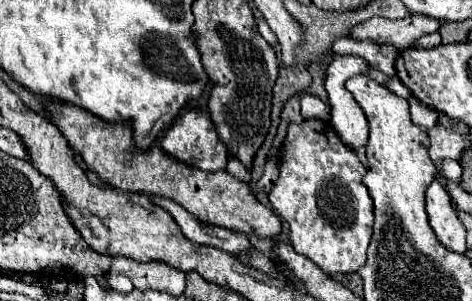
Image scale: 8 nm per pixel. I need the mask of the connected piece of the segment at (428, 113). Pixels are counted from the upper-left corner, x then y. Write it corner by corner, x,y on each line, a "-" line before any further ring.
410,97
410,113
412,113
412,123
422,127
424,131
432,129
436,125
436,113
430,107
424,107
424,103
420,103
418,99

